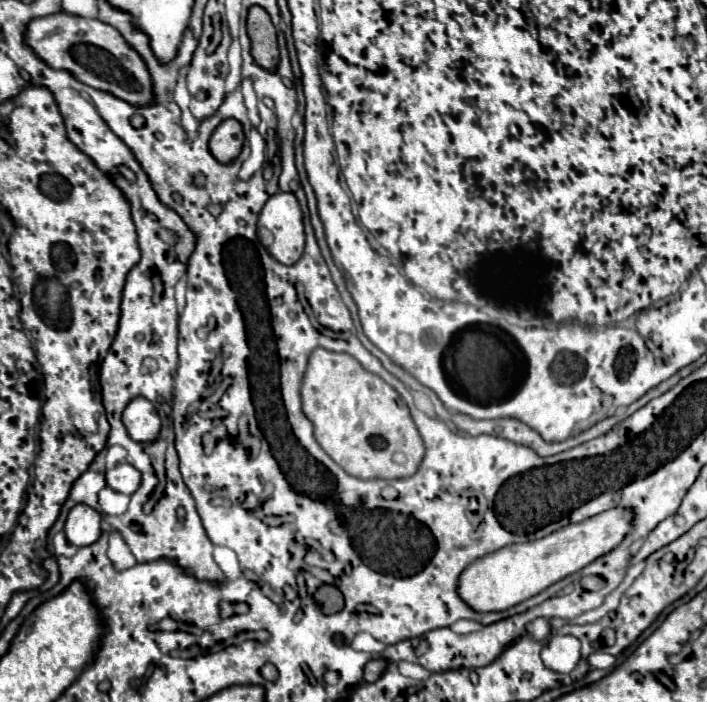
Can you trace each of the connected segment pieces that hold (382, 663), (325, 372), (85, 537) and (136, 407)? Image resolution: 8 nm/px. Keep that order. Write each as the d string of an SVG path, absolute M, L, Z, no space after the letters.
M382 658L370 660L364 668L364 680L366 682L376 682L384 674L384 670L386 670L386 660L382 660Z
M316 348L310 354L310 362L300 392L302 392L304 414L314 424L314 436L318 444L350 476L364 478L364 480L372 480L372 478L394 480L394 478L408 478L416 474L424 458L424 442L410 416L406 402L388 382L364 370L356 358L352 358L350 354L338 354L324 348Z
M78 504L70 510L64 524L66 540L74 546L88 546L96 542L102 534L102 516L90 506Z
M142 396L134 398L124 414L122 414L122 422L130 434L132 440L136 442L154 442L160 434L160 416L154 408L154 404Z

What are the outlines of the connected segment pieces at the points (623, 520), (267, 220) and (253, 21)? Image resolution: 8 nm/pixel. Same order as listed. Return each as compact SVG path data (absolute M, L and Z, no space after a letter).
M612 508L598 516L592 516L584 522L564 526L546 538L526 542L526 544L510 544L484 558L472 562L460 576L458 594L460 598L474 608L476 612L500 612L508 610L538 592L546 590L554 582L582 570L592 560L614 550L622 538L632 528L632 512L624 508Z
M276 192L264 204L258 216L258 238L266 246L266 250L282 264L294 264L300 260L304 252L304 224L302 224L302 210L294 194L290 192Z
M252 6L248 14L248 36L252 42L252 56L256 64L268 72L274 72L280 54L278 54L278 42L276 42L276 28L270 22L268 12L260 6Z

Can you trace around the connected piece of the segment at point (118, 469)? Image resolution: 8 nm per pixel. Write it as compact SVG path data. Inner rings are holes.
M118 464L106 472L106 486L122 494L134 494L140 486L140 472L130 464Z

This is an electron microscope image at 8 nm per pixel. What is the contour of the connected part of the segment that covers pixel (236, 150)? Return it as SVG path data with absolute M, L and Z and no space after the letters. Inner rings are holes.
M228 118L228 120L222 120L214 130L210 138L210 152L218 162L228 164L234 158L238 158L242 144L244 144L242 124L234 118Z

